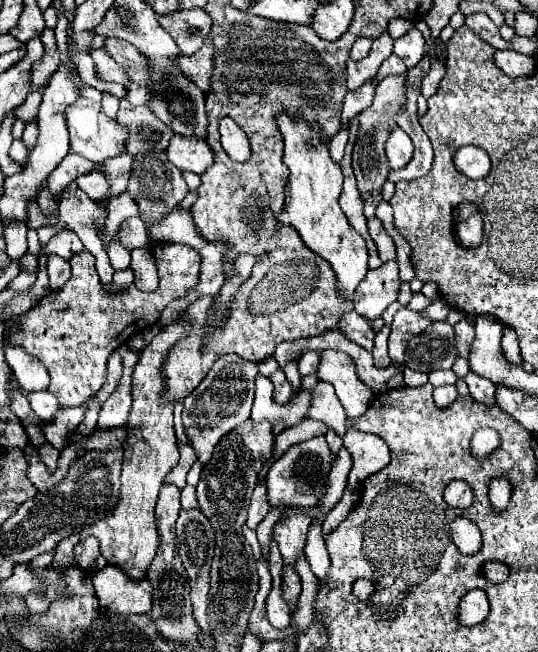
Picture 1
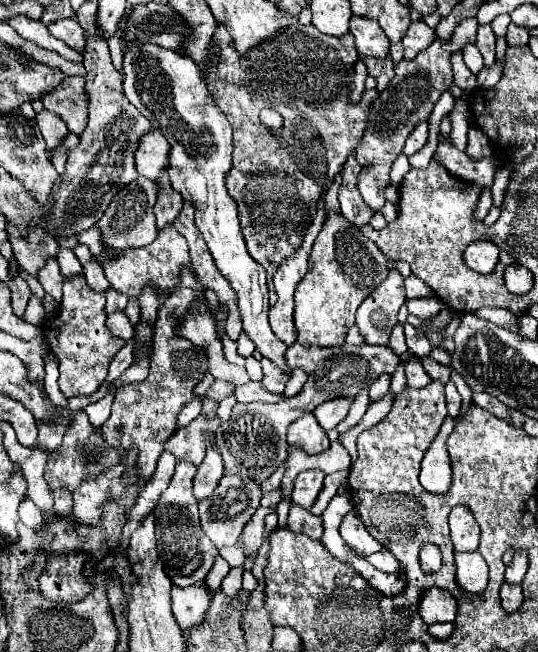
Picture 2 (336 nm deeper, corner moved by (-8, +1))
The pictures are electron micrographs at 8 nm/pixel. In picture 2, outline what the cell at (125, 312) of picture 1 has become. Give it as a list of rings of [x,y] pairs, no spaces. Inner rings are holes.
[[[76,274],[64,280],[64,296],[62,296],[60,312],[56,314],[56,318],[52,316],[42,322],[44,338],[60,366],[58,384],[66,398],[94,394],[106,378],[112,356],[124,344],[124,340],[114,338],[108,332],[104,304],[106,304],[106,296],[102,292],[94,292],[86,284],[84,274]]]

